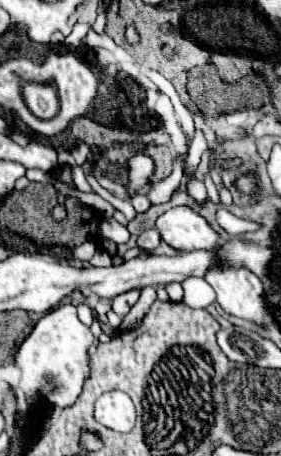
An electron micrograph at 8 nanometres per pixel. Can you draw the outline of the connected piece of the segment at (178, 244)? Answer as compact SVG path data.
M176 206L164 212L158 222L158 232L162 240L166 240L176 250L196 250L196 248L216 248L220 244L218 234L212 226L206 224L204 218L190 206Z

